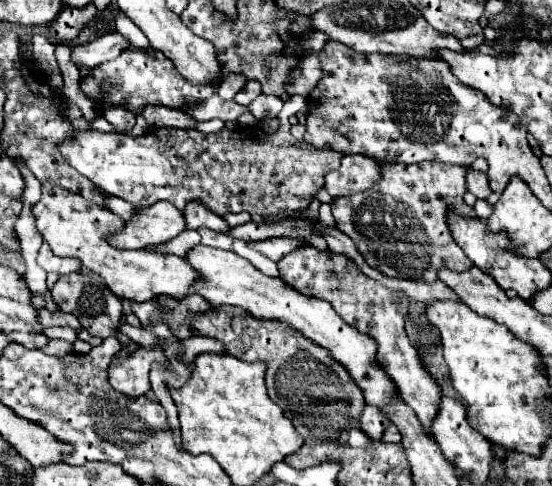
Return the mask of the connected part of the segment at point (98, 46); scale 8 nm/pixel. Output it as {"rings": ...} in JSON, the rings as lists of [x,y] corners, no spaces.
{"rings":[[[107,33],[101,35],[89,43],[73,45],[71,47],[71,59],[77,63],[77,67],[87,73],[93,67],[115,59],[123,49],[127,47],[127,39],[119,33]]]}

